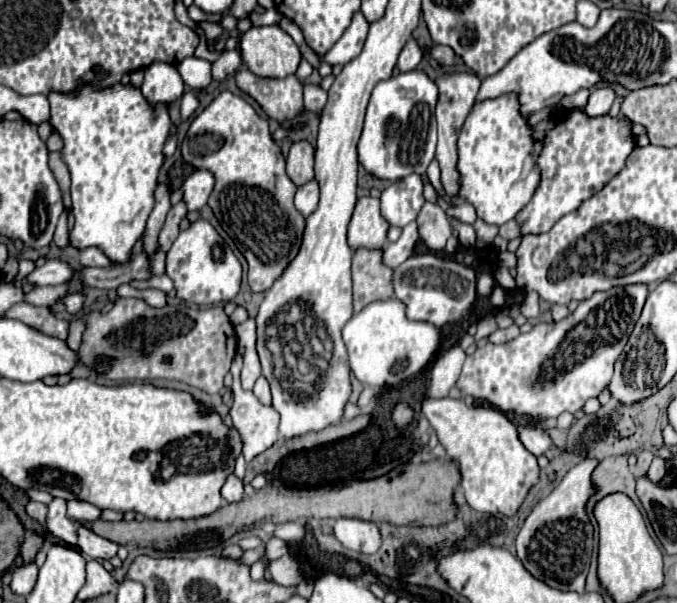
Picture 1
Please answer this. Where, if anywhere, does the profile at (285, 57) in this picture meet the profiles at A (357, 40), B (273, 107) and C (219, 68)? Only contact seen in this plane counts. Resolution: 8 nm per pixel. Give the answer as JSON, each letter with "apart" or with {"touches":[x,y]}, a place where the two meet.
{"A":"apart","B":{"touches":[267,77]},"C":{"touches":[240,55]}}

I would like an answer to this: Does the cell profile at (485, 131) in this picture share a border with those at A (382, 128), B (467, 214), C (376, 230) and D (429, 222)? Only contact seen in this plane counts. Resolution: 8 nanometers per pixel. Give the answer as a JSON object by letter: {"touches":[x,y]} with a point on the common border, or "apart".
{"A":"apart","B":{"touches":[472,206]},"C":"apart","D":"apart"}

